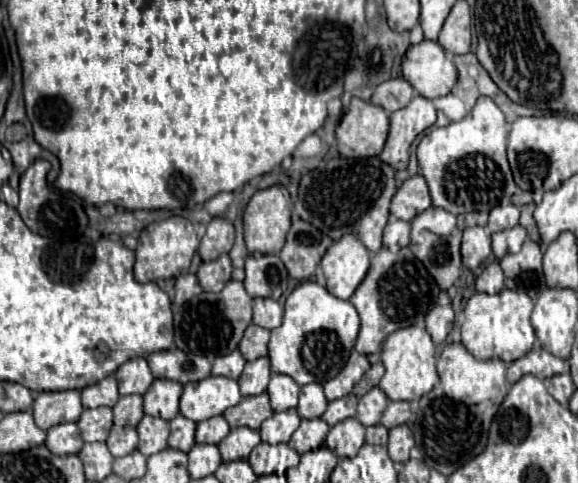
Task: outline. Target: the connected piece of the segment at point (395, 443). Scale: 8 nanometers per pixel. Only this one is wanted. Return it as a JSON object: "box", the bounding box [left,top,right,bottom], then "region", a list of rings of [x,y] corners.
{"box":[389,426,415,464],"region":[[[395,426],[389,430],[389,456],[395,462],[405,464],[409,460],[409,452],[413,448],[415,440],[407,426]]]}

